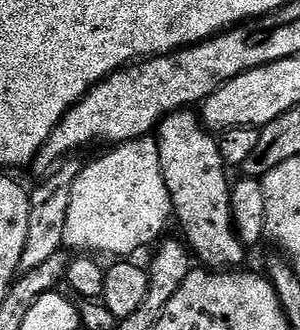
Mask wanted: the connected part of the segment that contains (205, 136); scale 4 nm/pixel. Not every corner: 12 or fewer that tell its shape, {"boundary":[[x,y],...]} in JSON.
{"boundary":[[192,112],[155,129],[175,223],[209,270],[236,270],[219,139]]}

